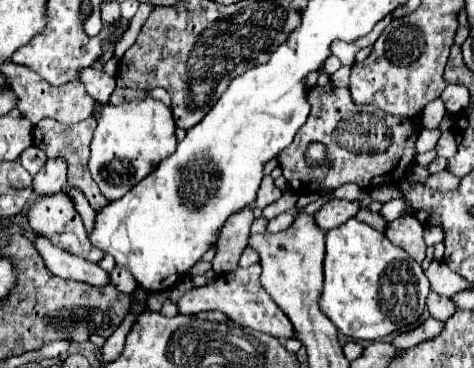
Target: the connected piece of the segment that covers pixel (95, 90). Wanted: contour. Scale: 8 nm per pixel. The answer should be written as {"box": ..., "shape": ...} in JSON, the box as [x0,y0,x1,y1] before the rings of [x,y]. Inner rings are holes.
{"box":[78,66,116,102],"shape":[[[94,66],[80,68],[78,70],[78,78],[84,82],[84,86],[92,94],[92,98],[98,100],[98,102],[108,102],[112,90],[116,88],[114,76],[102,72],[102,70],[96,70]]]}

